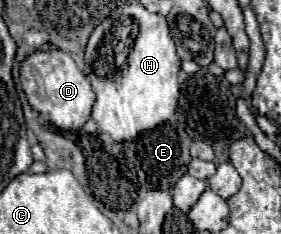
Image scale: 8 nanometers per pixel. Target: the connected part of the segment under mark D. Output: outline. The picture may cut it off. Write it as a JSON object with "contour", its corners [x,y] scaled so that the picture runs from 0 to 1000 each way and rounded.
{"contour":[[[117,222],[75,274],[75,359],[110,462],[210,556],[281,556],[324,504],[338,393],[317,333],[267,282],[260,248],[238,222]]]}

